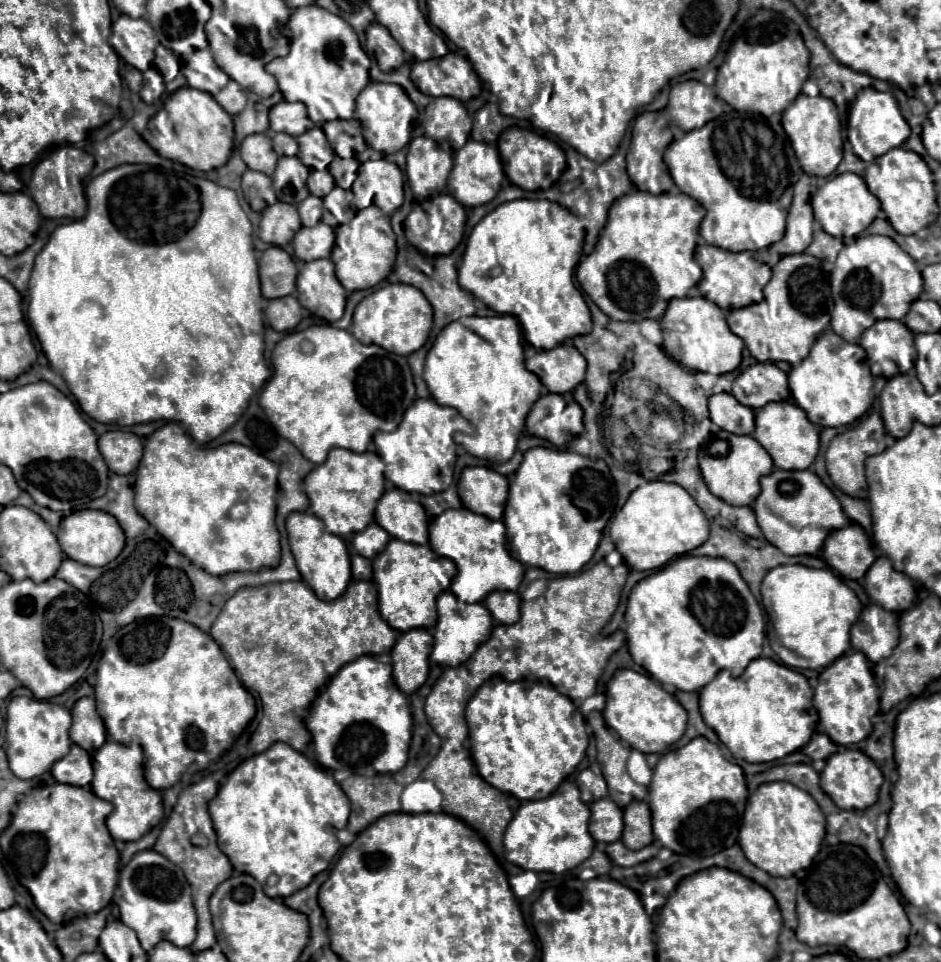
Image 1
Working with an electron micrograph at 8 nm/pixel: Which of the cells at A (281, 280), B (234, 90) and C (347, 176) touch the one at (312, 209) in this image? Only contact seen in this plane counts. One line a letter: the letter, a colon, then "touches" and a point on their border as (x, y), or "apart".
A: apart
B: apart
C: apart

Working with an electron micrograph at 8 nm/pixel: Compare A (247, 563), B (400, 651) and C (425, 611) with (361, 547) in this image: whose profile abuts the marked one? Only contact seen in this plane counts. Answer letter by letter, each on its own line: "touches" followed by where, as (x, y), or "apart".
A: apart
B: apart
C: touches (382, 549)

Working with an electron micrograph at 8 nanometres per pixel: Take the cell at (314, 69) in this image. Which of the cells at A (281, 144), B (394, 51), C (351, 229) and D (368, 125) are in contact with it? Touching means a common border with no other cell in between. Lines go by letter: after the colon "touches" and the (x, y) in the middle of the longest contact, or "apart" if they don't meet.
A: apart
B: touches (365, 51)
C: apart
D: touches (357, 96)

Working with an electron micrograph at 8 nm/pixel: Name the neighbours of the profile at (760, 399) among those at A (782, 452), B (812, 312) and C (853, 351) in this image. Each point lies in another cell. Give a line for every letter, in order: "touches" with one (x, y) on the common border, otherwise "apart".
A: touches (773, 401)
B: touches (767, 361)
C: touches (789, 387)

